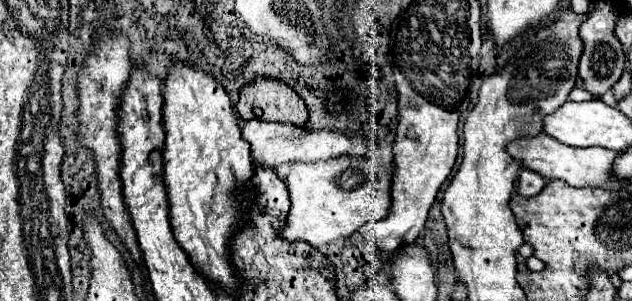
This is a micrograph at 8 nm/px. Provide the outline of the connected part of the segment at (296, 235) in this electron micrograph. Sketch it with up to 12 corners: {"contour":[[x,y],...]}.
{"contour":[[293,161],[279,235],[321,247],[383,219],[393,165]]}

